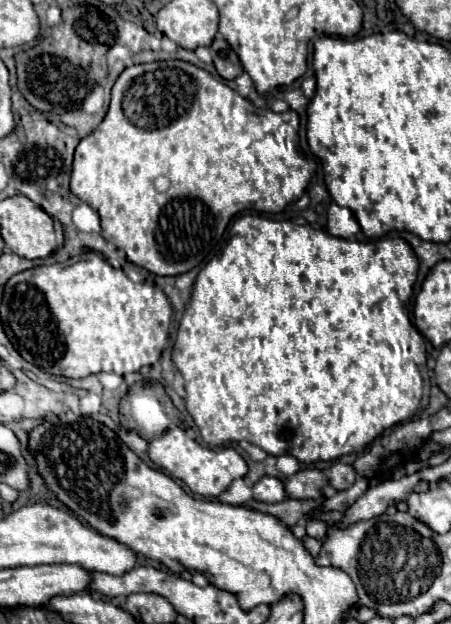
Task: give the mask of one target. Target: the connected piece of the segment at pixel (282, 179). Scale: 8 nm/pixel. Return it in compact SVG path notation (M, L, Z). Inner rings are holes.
M164 60L164 62L130 66L118 76L116 84L112 86L112 102L110 102L108 114L102 120L102 124L92 134L82 138L80 144L76 146L70 190L72 190L74 196L78 196L82 202L92 206L100 214L102 238L108 240L108 242L114 240L114 244L120 250L126 252L126 258L132 264L136 264L140 268L146 268L148 272L158 274L158 276L178 276L178 274L184 274L184 272L196 268L198 264L202 264L204 260L210 258L210 254L220 244L228 222L238 212L254 210L254 212L276 214L276 212L282 212L290 202L296 202L304 194L304 190L306 190L306 186L312 178L312 160L308 160L298 146L299 126L300 118L294 110L282 113L273 112L268 108L260 110L250 100L242 98L236 90L230 88L223 80L216 78L202 68L198 68L198 66L194 66L194 64L190 64L190 62ZM160 176L170 180L170 188L166 192L158 192L154 188L154 180L160 178Z

